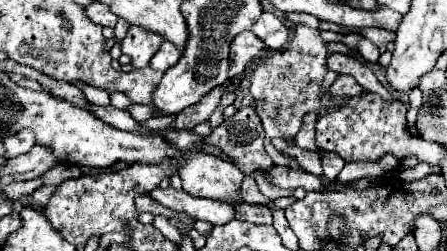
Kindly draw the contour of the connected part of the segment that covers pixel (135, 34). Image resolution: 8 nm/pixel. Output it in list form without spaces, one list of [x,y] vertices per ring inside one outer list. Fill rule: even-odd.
[[[131,26],[127,36],[121,42],[121,50],[123,54],[131,56],[133,68],[145,68],[151,56],[159,50],[161,42],[163,42],[163,36],[155,36],[153,32],[147,32],[145,28]]]

